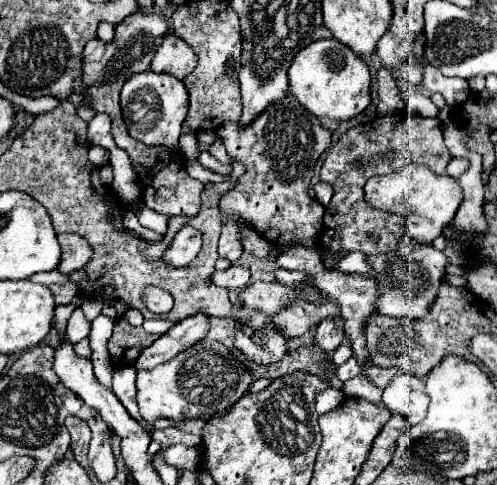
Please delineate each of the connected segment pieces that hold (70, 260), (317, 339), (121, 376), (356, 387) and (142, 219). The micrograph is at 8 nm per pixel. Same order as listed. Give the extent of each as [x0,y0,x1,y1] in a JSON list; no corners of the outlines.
[[57,235,93,273],[313,321,345,353],[113,365,149,432],[345,377,383,405],[135,202,168,234]]

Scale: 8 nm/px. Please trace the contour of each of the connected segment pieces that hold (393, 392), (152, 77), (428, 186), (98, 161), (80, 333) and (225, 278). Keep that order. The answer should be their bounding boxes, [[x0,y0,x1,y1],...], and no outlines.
[[383,373,427,425],[121,71,187,151],[364,163,463,245],[89,147,109,167],[67,309,91,343],[213,265,249,289]]

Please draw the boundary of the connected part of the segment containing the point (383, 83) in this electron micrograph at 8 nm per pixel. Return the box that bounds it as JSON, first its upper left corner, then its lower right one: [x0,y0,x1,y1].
[377,67,403,115]

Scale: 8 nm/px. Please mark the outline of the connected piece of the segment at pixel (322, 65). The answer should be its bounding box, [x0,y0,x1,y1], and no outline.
[289,37,371,121]

